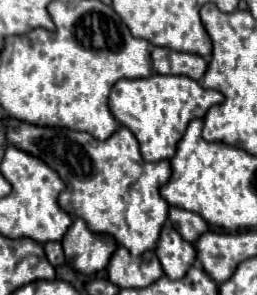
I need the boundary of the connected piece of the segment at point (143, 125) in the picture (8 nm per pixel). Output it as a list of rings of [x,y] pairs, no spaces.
[[[151,74],[137,80],[119,80],[109,94],[109,110],[119,124],[127,126],[141,148],[141,156],[147,162],[171,160],[175,146],[181,140],[187,124],[193,118],[203,118],[211,104],[217,102],[217,92],[205,90],[199,82],[187,76],[161,76]]]

